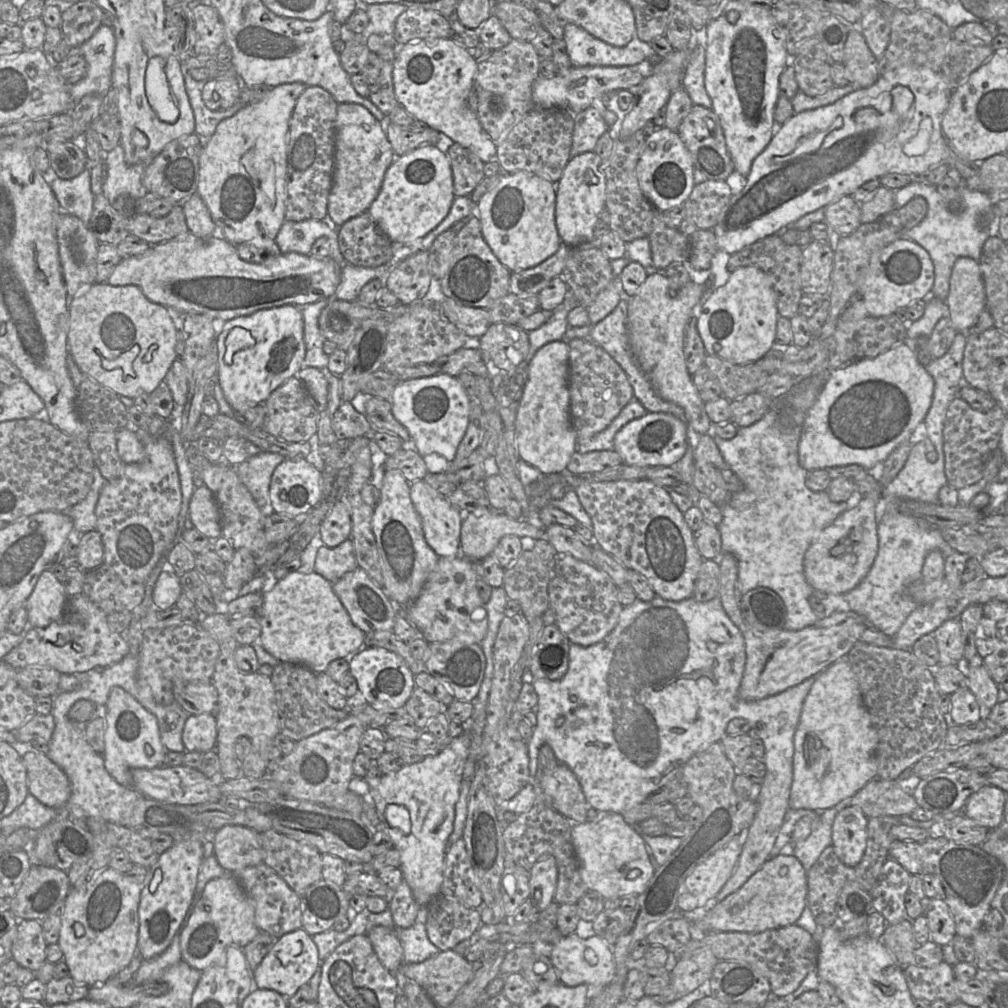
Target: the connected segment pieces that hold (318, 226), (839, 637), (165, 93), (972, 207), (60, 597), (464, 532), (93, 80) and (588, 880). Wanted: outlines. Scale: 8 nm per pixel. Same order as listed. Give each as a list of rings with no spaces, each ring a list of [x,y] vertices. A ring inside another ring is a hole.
[[[327,216],[322,220],[304,220],[293,222],[285,220],[276,236],[275,242],[281,253],[295,252],[309,255],[316,239],[326,237],[330,243],[329,258],[338,266],[350,264],[340,252],[338,244],[338,227]]]
[[[723,552],[718,558],[718,564],[721,604],[742,633],[745,642],[746,662],[738,690],[738,695],[743,700],[755,701],[781,693],[811,676],[820,674],[839,659],[846,659],[846,655],[860,641],[862,633],[869,625],[863,616],[850,610],[835,612],[801,630],[757,632],[742,617],[740,609],[742,595],[737,589],[738,566],[735,557]]]
[[[161,57],[149,59],[145,74],[145,91],[157,117],[163,122],[173,124],[179,118],[179,108],[165,74],[165,64]]]
[[[913,179],[909,184],[899,190],[893,190],[895,208],[901,208],[914,197],[922,197],[927,202],[927,214],[923,220],[906,233],[906,238],[923,247],[933,262],[934,284],[931,296],[946,301],[952,269],[959,257],[969,257],[978,261],[982,247],[990,237],[988,229],[988,215],[994,215],[994,197],[985,191],[971,190],[959,182],[958,194],[960,210],[952,210],[935,186],[925,182],[924,179]]]
[[[45,570],[25,602],[29,627],[46,627],[61,621],[67,609],[68,596],[54,574]]]
[[[478,507],[461,520],[460,555],[473,562],[490,556],[506,535],[546,539],[545,528],[536,522],[513,520],[505,513]]]
[[[101,25],[89,40],[71,49],[71,54],[80,54],[87,62],[84,78],[70,86],[73,103],[89,94],[103,97],[112,88],[115,46],[113,29]]]
[[[608,813],[599,821],[574,824],[571,837],[579,873],[588,891],[595,891],[604,899],[638,896],[645,891],[655,869],[645,841],[621,814]]]

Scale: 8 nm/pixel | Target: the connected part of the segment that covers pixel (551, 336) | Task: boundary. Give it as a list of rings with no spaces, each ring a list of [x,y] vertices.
[[[567,289],[563,302],[553,311],[548,321],[539,328],[528,332],[530,349],[526,361],[530,362],[536,351],[545,344],[563,339],[568,327],[567,316],[578,305],[573,292]]]

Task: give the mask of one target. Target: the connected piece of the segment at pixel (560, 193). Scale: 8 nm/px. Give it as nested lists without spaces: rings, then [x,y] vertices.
[[[593,151],[578,154],[570,158],[556,183],[556,228],[561,241],[569,247],[596,244],[594,228],[606,200],[606,178],[601,164],[602,158]]]

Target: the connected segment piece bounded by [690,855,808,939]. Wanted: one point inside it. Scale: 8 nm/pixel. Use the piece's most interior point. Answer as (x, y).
(775, 896)

